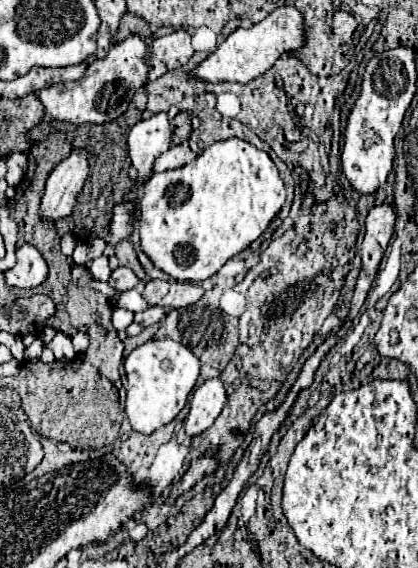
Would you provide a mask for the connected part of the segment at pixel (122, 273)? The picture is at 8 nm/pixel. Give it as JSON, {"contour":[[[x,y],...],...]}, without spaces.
{"contour":[[[117,268],[117,270],[113,270],[109,284],[111,284],[113,288],[125,292],[125,290],[137,288],[137,286],[141,284],[141,280],[135,276],[133,270],[129,270],[129,268]]]}

